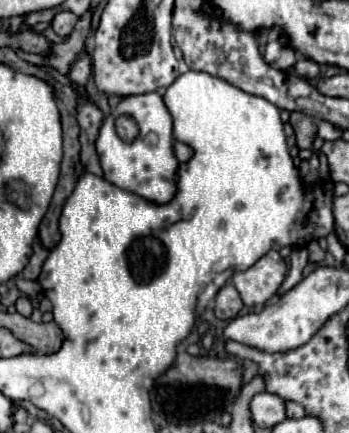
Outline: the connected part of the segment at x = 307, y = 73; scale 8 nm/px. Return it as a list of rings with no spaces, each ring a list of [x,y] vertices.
[[[299,59],[295,63],[295,71],[297,71],[299,77],[311,81],[311,79],[315,79],[319,75],[319,65],[313,63],[313,61],[309,61],[309,59]]]

